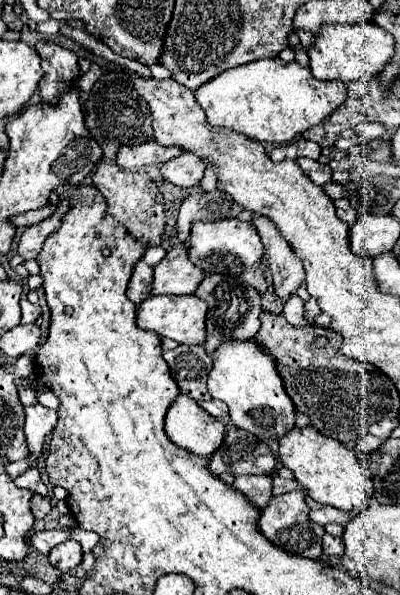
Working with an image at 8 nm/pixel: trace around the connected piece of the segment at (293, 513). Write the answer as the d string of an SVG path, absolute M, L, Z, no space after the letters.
M303 490L281 494L281 496L273 496L269 506L261 510L259 530L261 530L261 534L267 540L271 540L275 546L283 548L287 554L319 560L321 554L323 554L321 536L325 534L325 528L315 524L315 522L311 522L307 514L309 514L309 506L305 504L305 492Z

